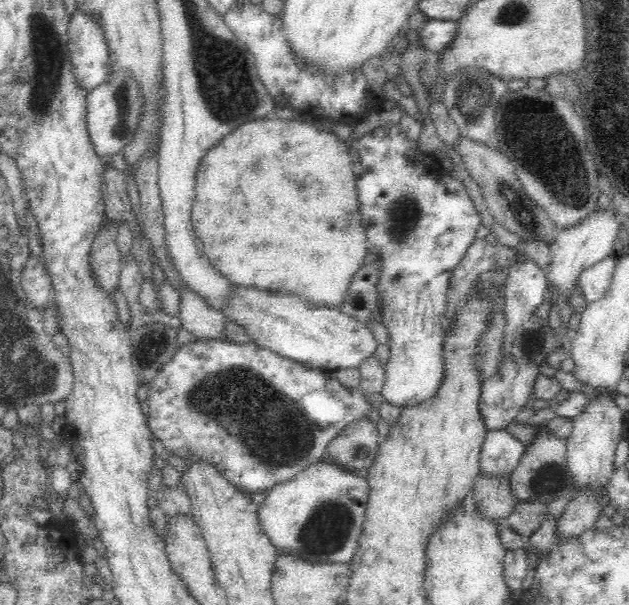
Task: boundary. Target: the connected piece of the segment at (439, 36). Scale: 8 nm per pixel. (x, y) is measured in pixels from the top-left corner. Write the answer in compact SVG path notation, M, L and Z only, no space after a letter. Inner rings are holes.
M428 19L418 31L425 47L442 54L457 37L458 20Z

